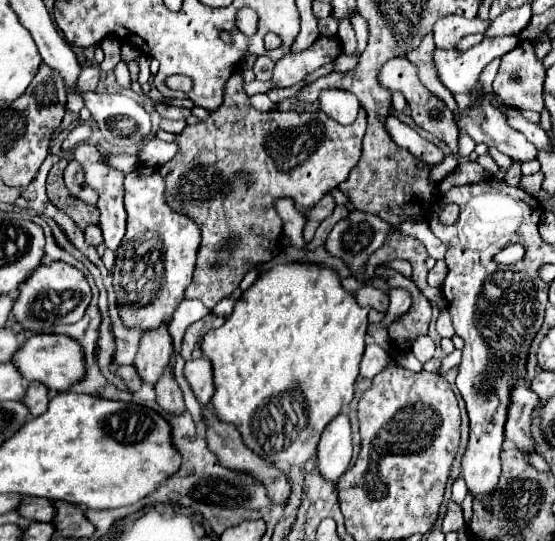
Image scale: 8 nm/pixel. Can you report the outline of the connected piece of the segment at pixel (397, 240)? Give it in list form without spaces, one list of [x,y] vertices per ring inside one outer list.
[[[398,232],[390,234],[388,240],[386,240],[386,244],[370,256],[366,270],[368,270],[368,274],[372,274],[376,264],[392,262],[392,260],[396,260],[396,258],[408,260],[408,262],[412,264],[412,268],[414,268],[412,280],[416,282],[416,286],[422,290],[422,294],[424,294],[428,300],[436,302],[438,308],[444,310],[446,298],[442,296],[442,292],[440,292],[438,288],[430,288],[428,282],[426,282],[428,270],[426,270],[426,266],[424,266],[424,260],[428,258],[428,252],[426,252],[426,248],[424,248],[424,244],[422,244],[420,240],[416,240],[416,238],[412,238],[412,236],[398,234]]]

